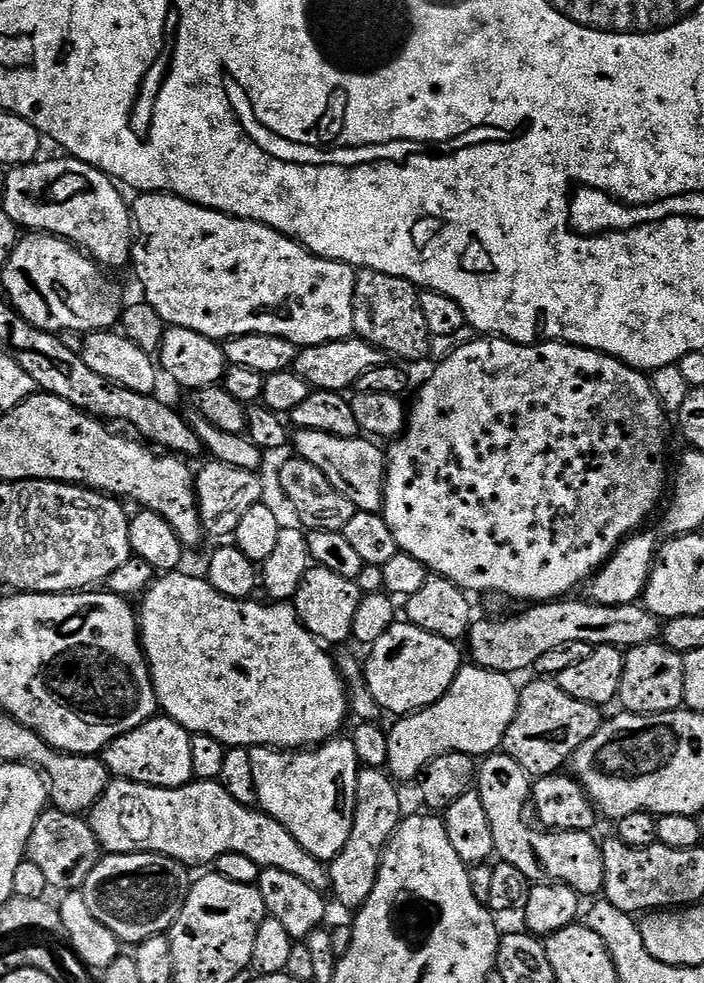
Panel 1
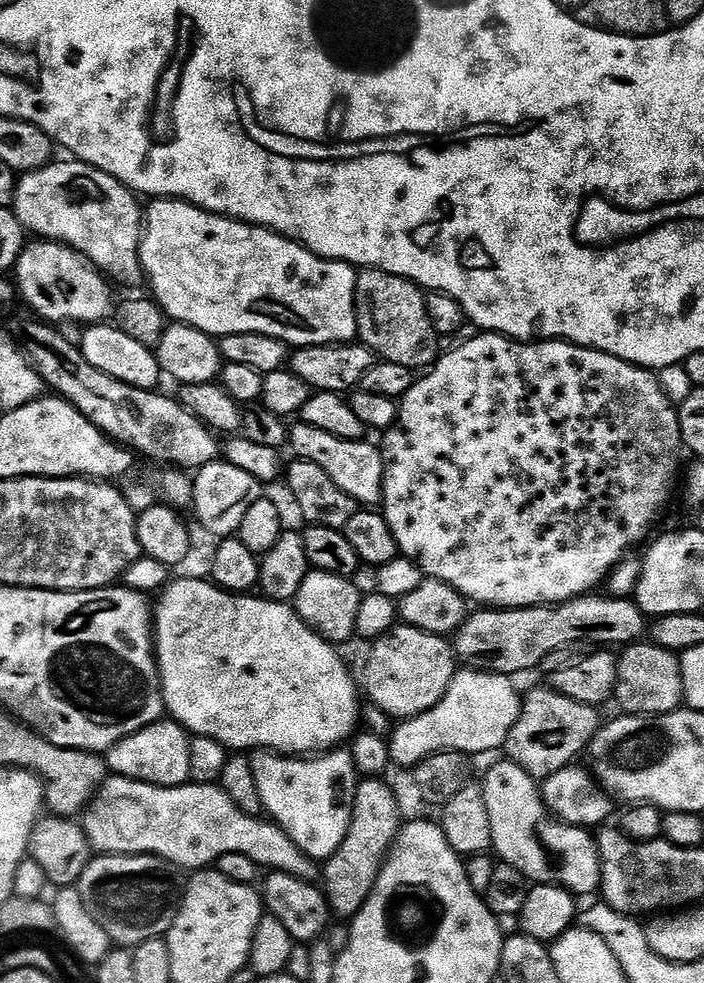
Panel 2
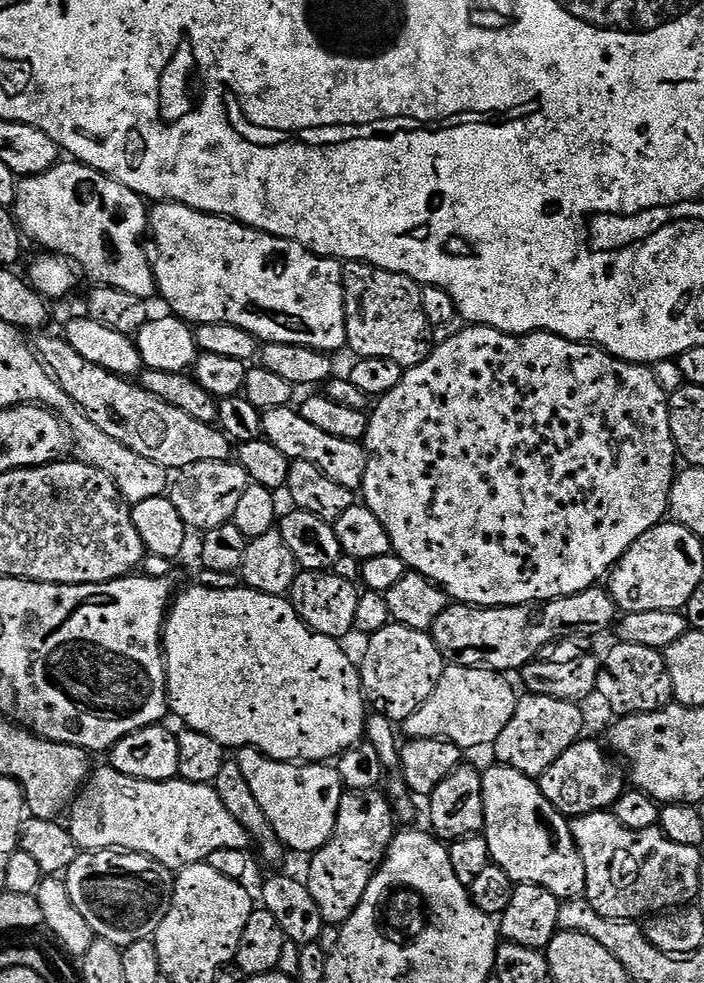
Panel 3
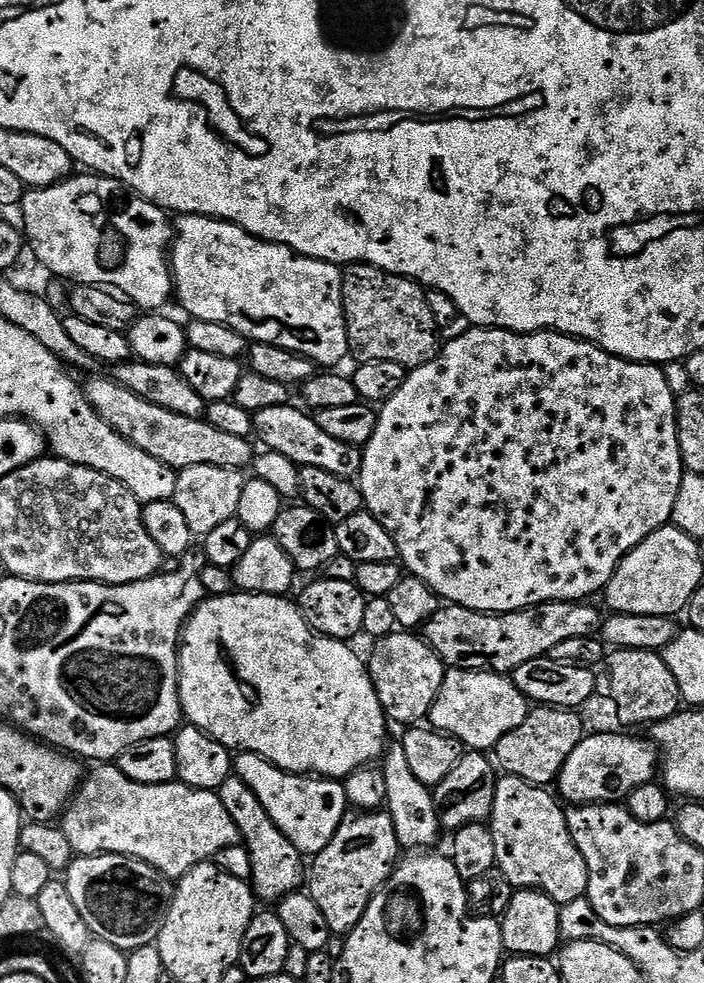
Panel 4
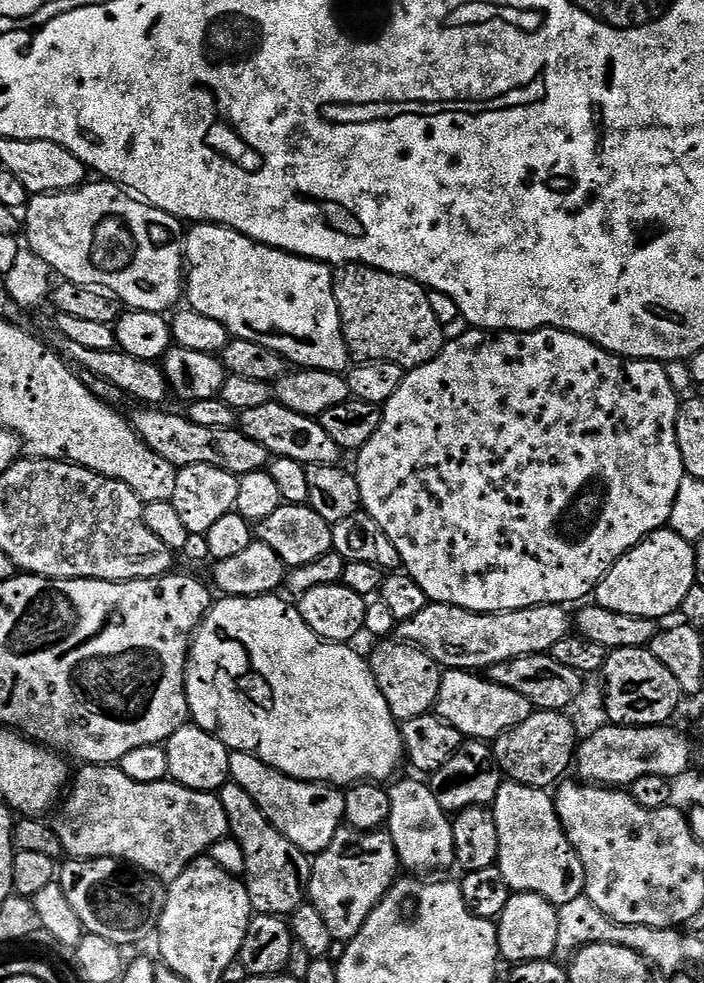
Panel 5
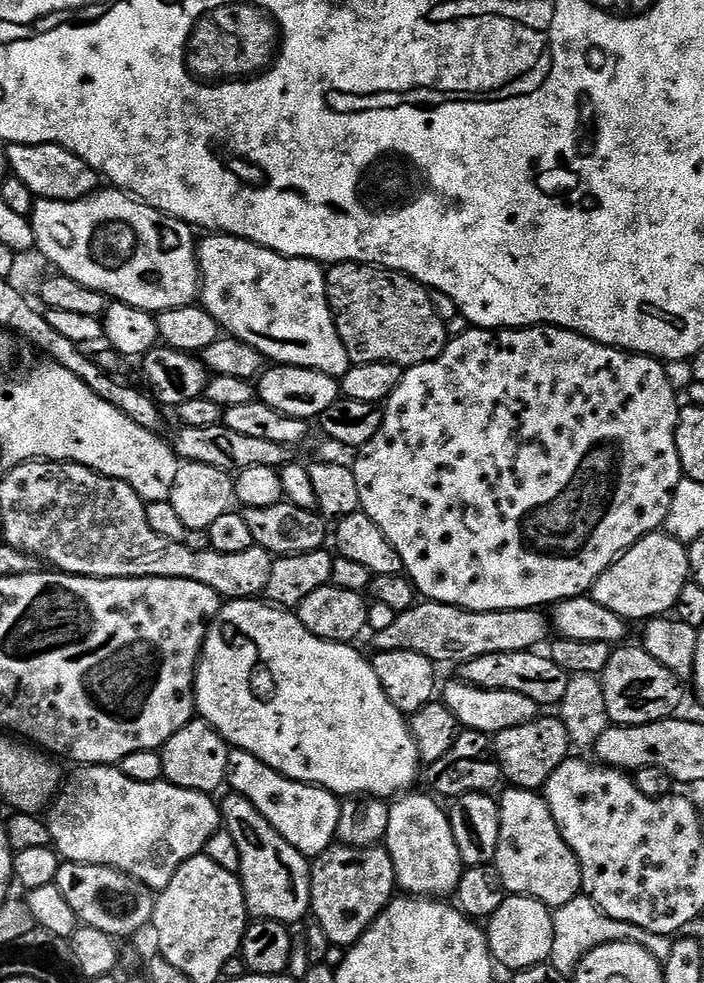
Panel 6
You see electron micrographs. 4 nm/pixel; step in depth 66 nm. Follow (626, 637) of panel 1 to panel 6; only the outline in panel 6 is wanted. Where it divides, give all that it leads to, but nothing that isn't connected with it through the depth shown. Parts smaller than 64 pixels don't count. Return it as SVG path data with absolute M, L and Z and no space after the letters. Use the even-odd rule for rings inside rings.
M433 600L417 602L410 610L398 612L387 630L378 630L371 637L376 652L386 650L414 650L414 654L422 654L430 658L437 666L453 664L459 666L474 658L482 658L484 654L510 654L511 652L527 652L539 649L540 643L550 636L550 620L543 611L534 608L519 608L505 612L468 612L465 608L439 604Z

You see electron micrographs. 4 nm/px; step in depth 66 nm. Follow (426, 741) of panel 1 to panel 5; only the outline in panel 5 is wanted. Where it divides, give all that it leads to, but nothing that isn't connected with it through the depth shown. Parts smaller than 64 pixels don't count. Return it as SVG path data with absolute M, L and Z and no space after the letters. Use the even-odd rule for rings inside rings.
M453 668L441 675L434 709L435 715L450 722L450 726L454 726L454 730L461 732L468 740L485 742L495 742L504 732L526 722L533 711L532 703L522 698L522 694L514 694L514 690L506 690L506 686L498 686L483 675L463 668Z

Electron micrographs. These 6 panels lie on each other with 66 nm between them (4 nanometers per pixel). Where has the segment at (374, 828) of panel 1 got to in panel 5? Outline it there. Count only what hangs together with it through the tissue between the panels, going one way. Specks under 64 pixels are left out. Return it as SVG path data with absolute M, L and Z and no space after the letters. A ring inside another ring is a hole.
M344 826L334 834L330 846L326 846L326 850L322 850L312 860L312 877L308 880L308 900L318 910L318 914L322 914L333 940L350 941L356 937L358 930L362 930L362 926L366 926L366 918L370 918L378 902L382 902L382 898L388 895L401 872L398 850L394 850L394 842L387 830L359 832Z

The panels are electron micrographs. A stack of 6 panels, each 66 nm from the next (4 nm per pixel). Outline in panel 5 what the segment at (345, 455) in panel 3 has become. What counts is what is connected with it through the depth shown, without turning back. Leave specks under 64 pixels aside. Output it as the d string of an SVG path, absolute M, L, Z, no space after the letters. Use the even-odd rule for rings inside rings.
M278 402L239 413L238 427L246 434L246 438L254 438L258 446L266 446L266 450L273 457L294 458L294 462L305 466L341 463L342 449L336 445L334 438L330 438L330 434L326 434L326 430L322 430L319 419L294 414L294 410Z

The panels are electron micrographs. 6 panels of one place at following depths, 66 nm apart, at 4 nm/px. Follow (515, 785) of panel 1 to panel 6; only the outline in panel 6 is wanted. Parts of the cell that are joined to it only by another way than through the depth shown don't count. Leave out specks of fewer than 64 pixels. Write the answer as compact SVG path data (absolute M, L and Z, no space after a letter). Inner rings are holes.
M511 786L505 789L498 796L502 830L494 861L498 874L502 874L505 893L541 900L553 910L566 906L566 902L582 892L582 870L578 858L570 846L566 846L554 822L554 814L550 814L550 806L539 791Z

